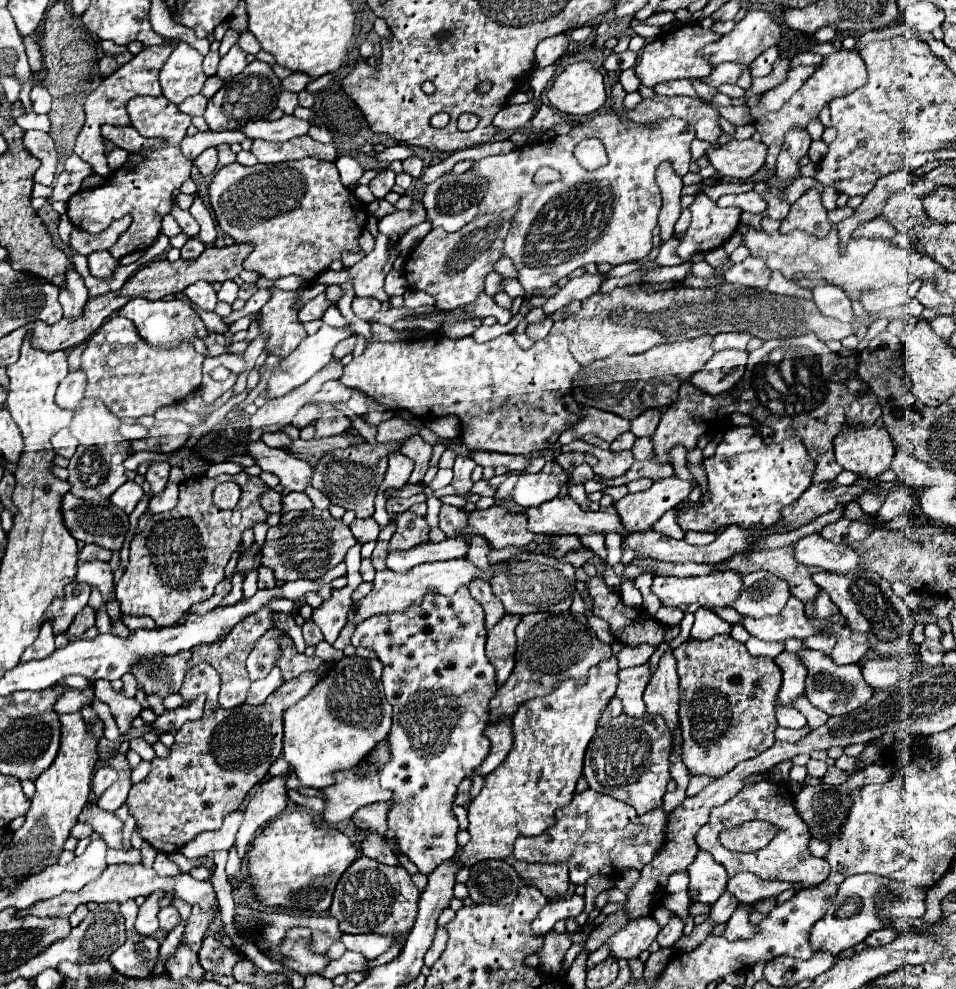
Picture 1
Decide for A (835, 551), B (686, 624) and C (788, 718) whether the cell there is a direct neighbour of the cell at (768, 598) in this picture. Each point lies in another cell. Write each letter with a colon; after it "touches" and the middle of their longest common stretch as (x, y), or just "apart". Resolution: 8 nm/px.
A: apart
B: apart
C: apart

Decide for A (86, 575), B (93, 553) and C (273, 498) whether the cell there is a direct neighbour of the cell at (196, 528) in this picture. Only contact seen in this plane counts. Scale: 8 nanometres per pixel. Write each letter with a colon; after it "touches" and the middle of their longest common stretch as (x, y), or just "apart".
A: touches (115, 593)
B: apart
C: touches (260, 504)

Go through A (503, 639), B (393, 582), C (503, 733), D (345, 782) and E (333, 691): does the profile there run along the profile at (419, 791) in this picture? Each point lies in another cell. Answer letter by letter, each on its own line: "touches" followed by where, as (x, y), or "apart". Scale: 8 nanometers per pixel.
A: touches (489, 661)
B: touches (413, 603)
C: touches (489, 749)
D: touches (380, 772)
E: touches (386, 696)

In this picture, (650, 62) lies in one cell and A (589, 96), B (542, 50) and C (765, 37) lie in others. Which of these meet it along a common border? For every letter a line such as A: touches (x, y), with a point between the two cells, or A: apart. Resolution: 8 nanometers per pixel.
A: apart
B: apart
C: touches (704, 56)

